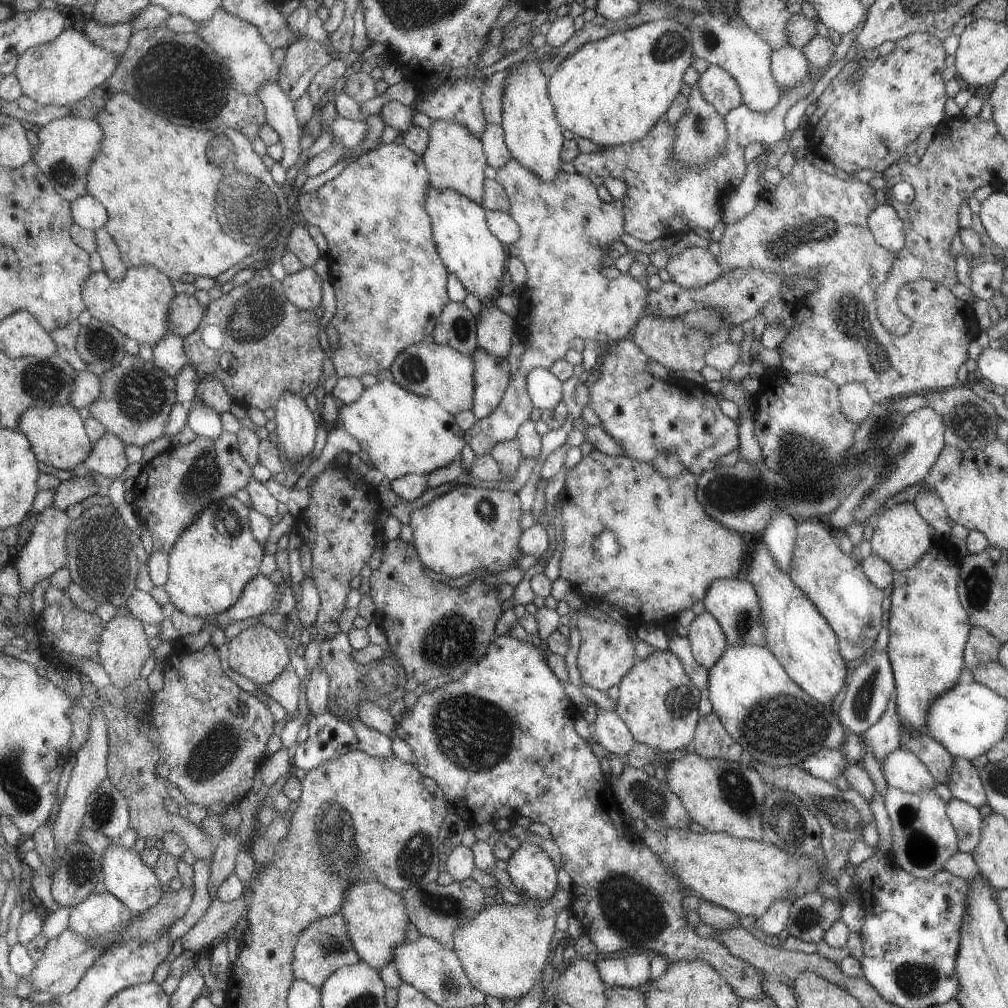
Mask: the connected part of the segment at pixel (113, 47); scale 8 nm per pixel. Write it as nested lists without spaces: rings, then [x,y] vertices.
[[[89,17],[84,31],[93,41],[122,59],[130,48],[134,30],[131,22],[107,25]]]

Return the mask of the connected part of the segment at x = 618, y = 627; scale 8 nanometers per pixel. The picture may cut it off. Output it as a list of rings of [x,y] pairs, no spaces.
[[[578,610],[578,625],[581,634],[580,649],[577,656],[577,667],[580,670],[583,684],[588,684],[599,691],[606,691],[610,686],[618,684],[624,674],[632,668],[634,660],[634,641],[630,640],[624,625],[611,620],[596,620],[591,611]]]

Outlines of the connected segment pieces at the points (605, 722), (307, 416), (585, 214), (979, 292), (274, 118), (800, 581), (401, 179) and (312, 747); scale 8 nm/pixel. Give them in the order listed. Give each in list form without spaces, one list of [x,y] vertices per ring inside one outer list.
[[[598,710],[593,727],[596,741],[610,753],[623,757],[630,753],[634,735],[617,710]]]
[[[284,392],[274,409],[278,424],[275,433],[286,460],[292,465],[290,468],[294,469],[314,448],[319,417],[294,392]]]
[[[516,158],[510,159],[502,168],[497,169],[496,182],[507,191],[511,201],[509,214],[519,223],[520,238],[515,244],[508,246],[512,256],[518,256],[527,270],[527,279],[522,296],[520,296],[520,308],[515,317],[516,332],[524,344],[520,366],[516,374],[511,376],[509,385],[499,405],[488,416],[476,419],[474,424],[467,430],[466,440],[477,456],[491,454],[493,446],[502,441],[512,441],[517,436],[517,430],[528,421],[532,412],[533,404],[527,396],[526,378],[533,369],[539,367],[548,369],[549,366],[559,359],[564,359],[570,348],[570,340],[574,337],[585,340],[597,340],[604,346],[613,346],[616,342],[629,338],[633,330],[640,324],[640,320],[648,314],[660,316],[650,310],[648,298],[650,292],[640,278],[622,274],[620,278],[608,279],[600,274],[602,260],[608,254],[608,248],[621,240],[624,234],[624,216],[620,210],[614,208],[614,204],[602,202],[598,196],[598,188],[578,172],[558,172],[552,182],[540,180],[532,170],[522,166]]]
[[[990,259],[972,260],[970,276],[972,276],[971,292],[978,299],[991,301],[996,289],[1004,285],[1004,270],[1000,264]]]
[[[266,82],[258,92],[259,99],[267,107],[267,122],[278,134],[284,146],[282,164],[294,166],[302,154],[300,138],[303,127],[294,112],[294,96],[288,94],[277,82]]]
[[[816,519],[798,520],[794,556],[788,574],[831,623],[839,637],[840,654],[847,662],[864,656],[874,646],[884,618],[884,594],[864,574],[861,563],[840,549],[833,531],[828,532]]]
[[[384,143],[376,148],[362,153],[359,158],[346,164],[346,168],[340,171],[332,180],[329,180],[316,190],[316,192],[301,193],[298,198],[298,206],[300,212],[304,216],[307,225],[318,226],[322,234],[327,240],[329,251],[325,255],[329,264],[329,281],[334,287],[336,299],[336,313],[329,322],[328,326],[332,326],[338,332],[338,348],[334,348],[328,341],[328,330],[321,329],[319,334],[319,341],[323,345],[323,349],[330,356],[333,365],[335,366],[335,373],[338,377],[356,376],[360,379],[362,374],[378,375],[382,370],[388,370],[395,362],[395,358],[403,352],[408,346],[418,342],[424,342],[424,338],[433,335],[436,325],[439,322],[440,313],[446,308],[448,302],[448,276],[449,272],[447,266],[440,258],[438,243],[435,241],[435,235],[432,234],[432,219],[428,214],[427,207],[424,206],[426,198],[428,197],[428,186],[431,186],[430,175],[427,171],[427,165],[423,158],[412,152],[406,145],[397,145],[395,143]]]
[[[319,713],[308,717],[305,722],[307,723],[306,728],[308,728],[308,738],[297,744],[292,750],[293,768],[302,768],[305,771],[312,770],[326,760],[336,760],[342,754],[358,749],[358,738],[356,738],[356,733],[348,721],[341,721],[330,713]]]

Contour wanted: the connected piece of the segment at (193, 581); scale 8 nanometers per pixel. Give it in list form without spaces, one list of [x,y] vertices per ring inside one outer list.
[[[228,496],[204,512],[200,512],[200,516],[192,522],[192,525],[184,528],[168,555],[168,580],[164,584],[169,600],[176,609],[203,619],[211,615],[218,616],[239,600],[248,582],[259,574],[264,548],[258,544],[259,539],[251,529],[250,512],[251,508],[237,497]]]

